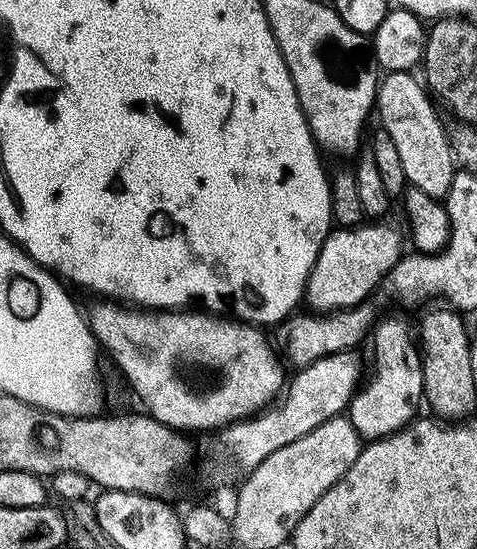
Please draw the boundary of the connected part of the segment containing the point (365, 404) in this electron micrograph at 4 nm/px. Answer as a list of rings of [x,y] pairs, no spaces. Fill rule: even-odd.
[[[386,319],[383,323],[378,321],[373,324],[369,339],[370,351],[374,354],[374,372],[367,383],[365,380],[355,390],[348,408],[350,424],[363,441],[383,439],[386,435],[396,433],[401,427],[407,427],[419,414],[418,406],[421,408],[424,403],[422,358],[416,348],[412,327],[402,319]]]

